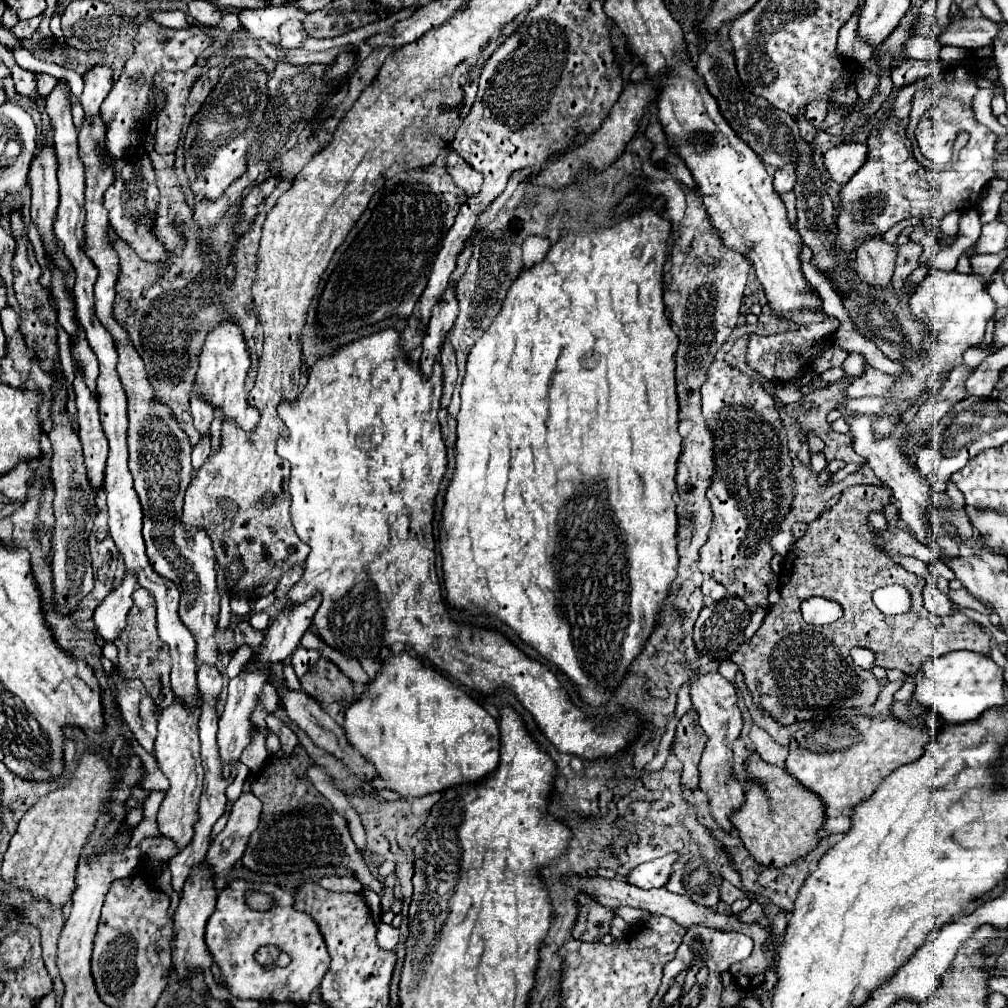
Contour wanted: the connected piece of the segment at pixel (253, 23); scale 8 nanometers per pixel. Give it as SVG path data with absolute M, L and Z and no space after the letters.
M268 5L268 7L262 7L262 9L242 9L238 13L238 19L240 19L240 25L250 33L254 35L256 39L258 37L264 37L268 39L270 43L276 45L278 53L282 53L280 49L280 33L278 33L278 27L286 22L289 16L300 19L303 22L307 13L296 8L293 5Z

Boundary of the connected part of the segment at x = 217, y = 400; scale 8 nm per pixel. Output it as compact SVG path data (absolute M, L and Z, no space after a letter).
M230 321L218 323L216 329L206 337L206 343L200 355L200 369L196 375L196 387L200 397L206 403L222 411L224 421L232 421L246 433L254 431L260 421L258 409L248 405L248 393L244 391L244 379L248 375L248 369L250 369L250 355L248 355L248 345L244 341L240 327Z

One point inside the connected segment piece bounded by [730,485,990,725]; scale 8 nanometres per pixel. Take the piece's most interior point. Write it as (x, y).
(796, 672)

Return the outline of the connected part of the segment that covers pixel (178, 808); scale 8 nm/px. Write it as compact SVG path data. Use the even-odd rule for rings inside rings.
M198 691L198 703L194 707L186 707L180 699L174 699L170 707L166 707L158 715L158 737L154 747L154 757L162 773L170 781L170 789L166 791L160 811L158 811L158 829L162 835L174 839L178 851L190 843L194 837L194 823L198 821L198 799L202 791L204 769L200 765L200 739L198 739L198 719L202 709L202 693Z

